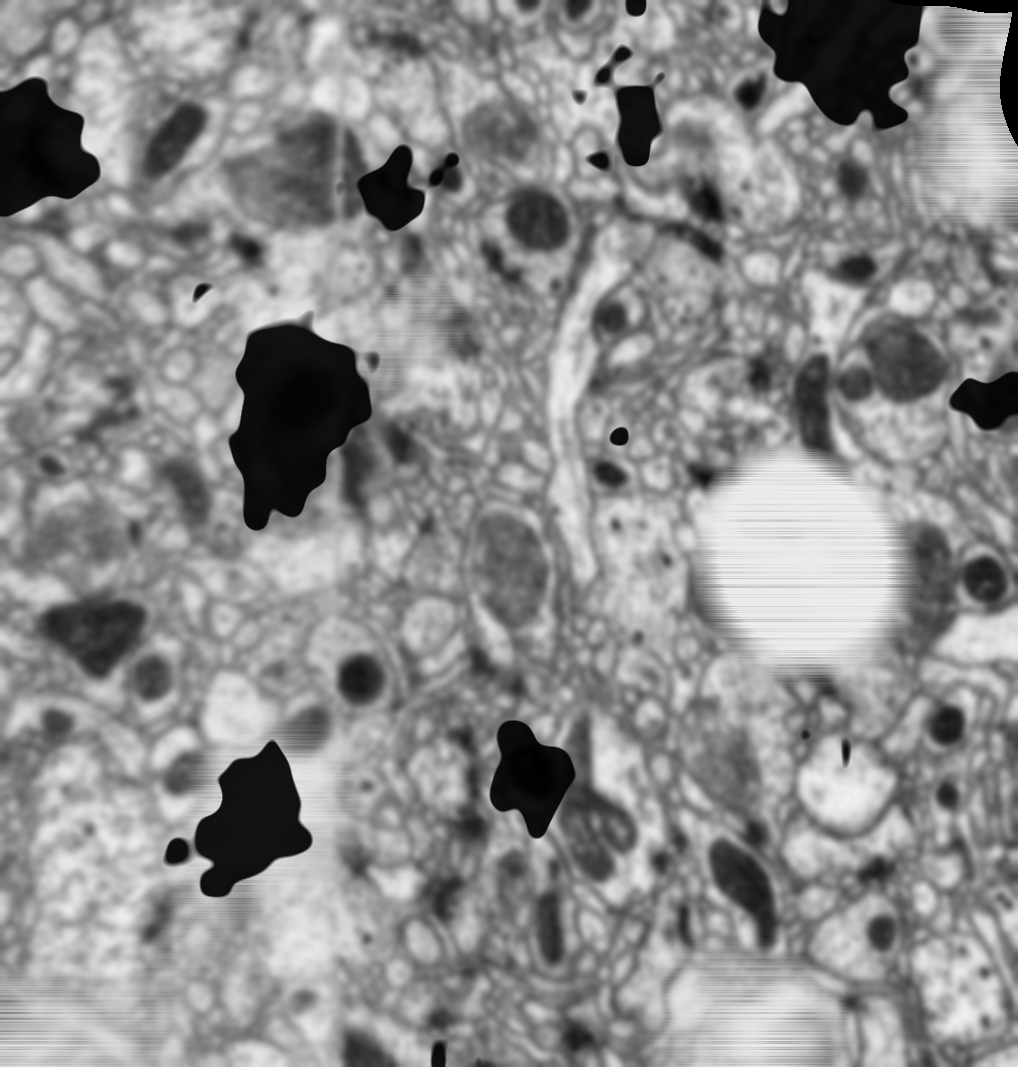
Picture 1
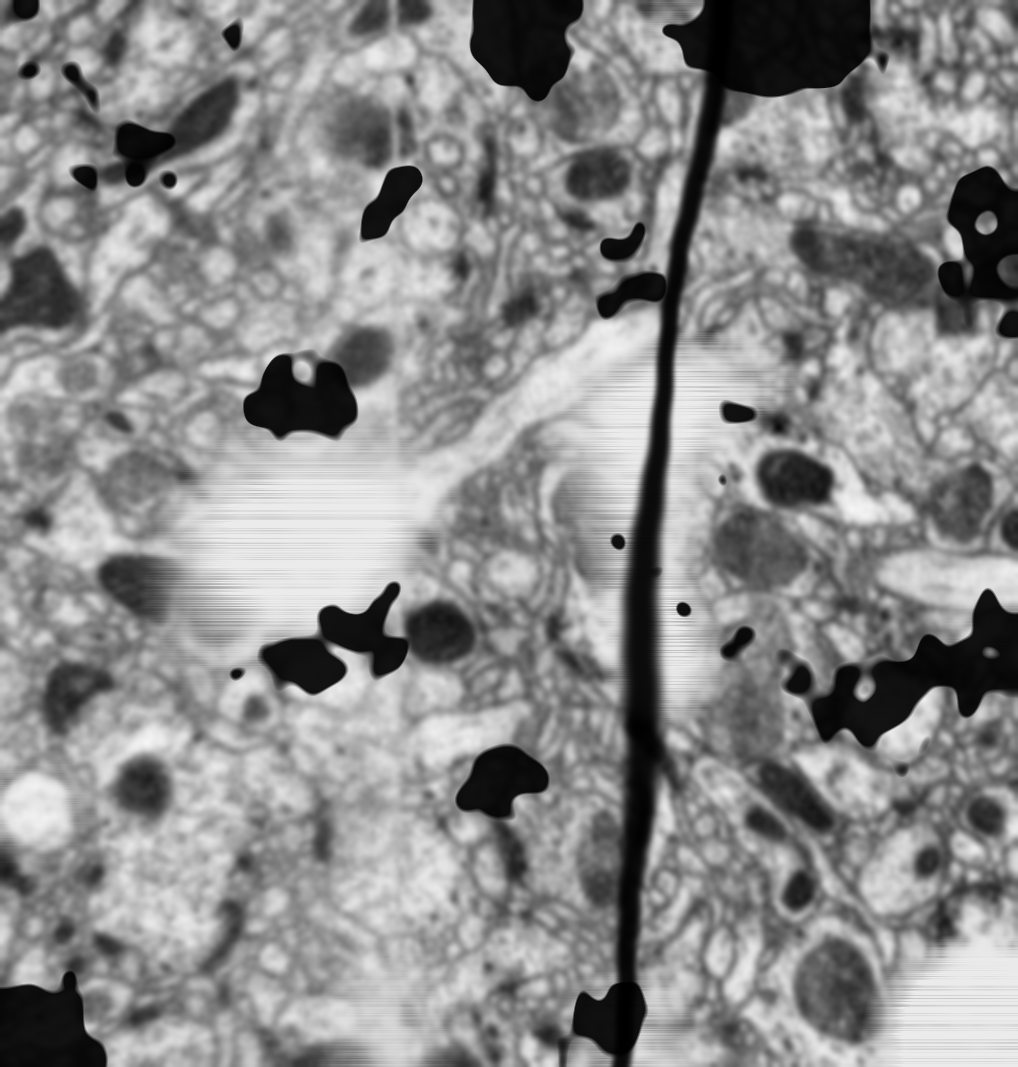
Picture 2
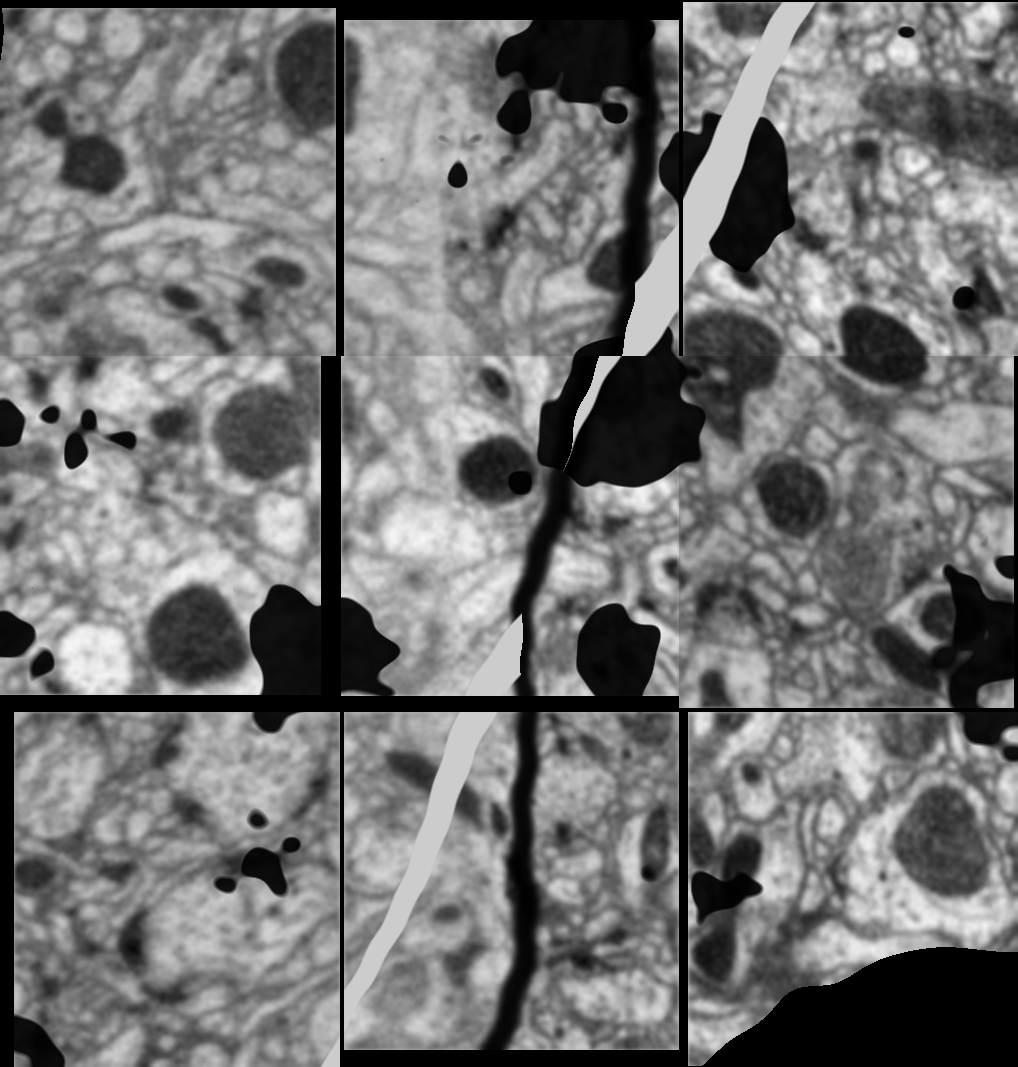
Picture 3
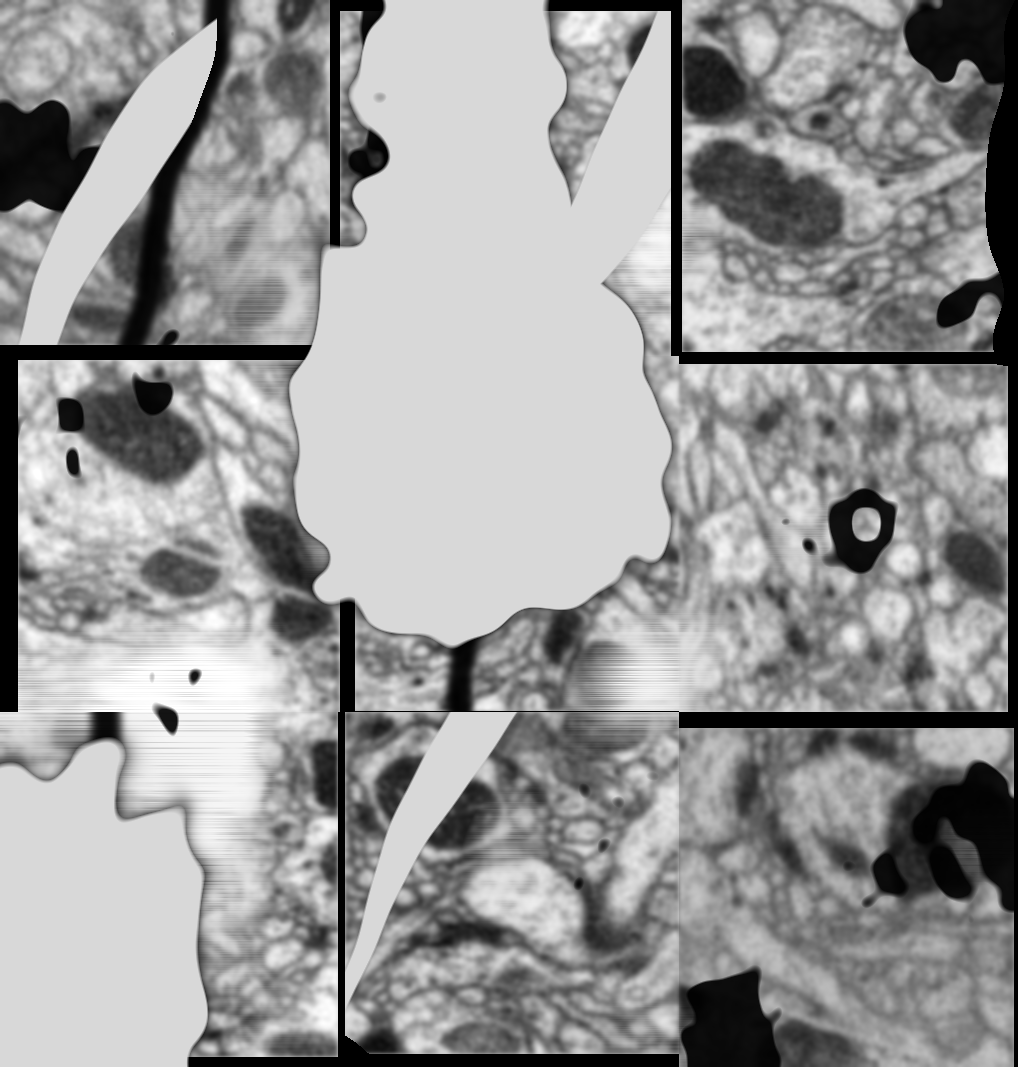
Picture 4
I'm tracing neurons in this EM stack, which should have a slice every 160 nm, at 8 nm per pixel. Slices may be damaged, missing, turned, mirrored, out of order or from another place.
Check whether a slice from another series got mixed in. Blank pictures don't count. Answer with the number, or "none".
none

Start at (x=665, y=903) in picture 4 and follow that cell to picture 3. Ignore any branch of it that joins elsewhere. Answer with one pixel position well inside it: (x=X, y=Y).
(x=1005, y=338)

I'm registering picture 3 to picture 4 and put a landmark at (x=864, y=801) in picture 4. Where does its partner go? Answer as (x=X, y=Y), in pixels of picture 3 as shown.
(x=235, y=750)

